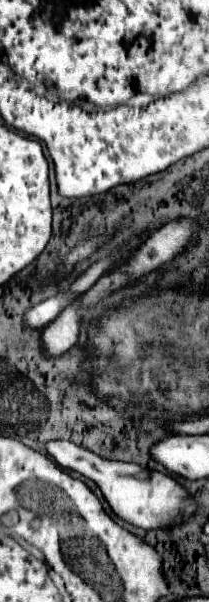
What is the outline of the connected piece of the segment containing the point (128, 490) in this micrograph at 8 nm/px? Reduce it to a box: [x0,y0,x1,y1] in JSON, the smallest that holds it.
[45,441,187,529]

